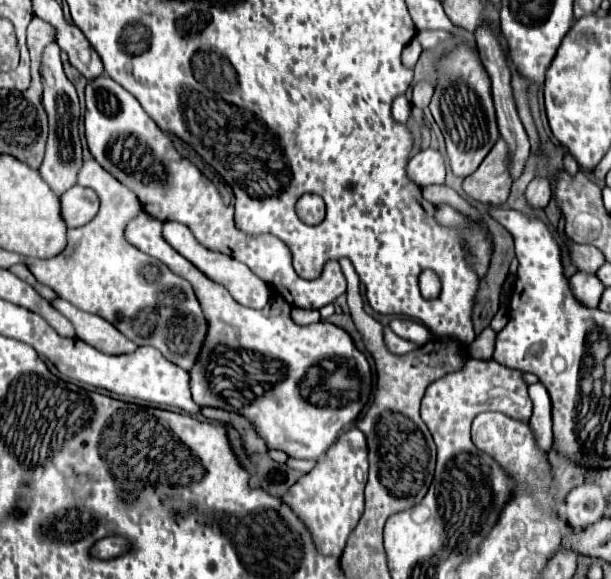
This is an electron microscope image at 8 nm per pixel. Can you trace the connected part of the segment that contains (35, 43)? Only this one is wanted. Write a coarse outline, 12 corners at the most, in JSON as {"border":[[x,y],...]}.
{"border":[[34,17],[28,25],[32,77],[40,77],[40,57],[56,41],[56,29]]}

